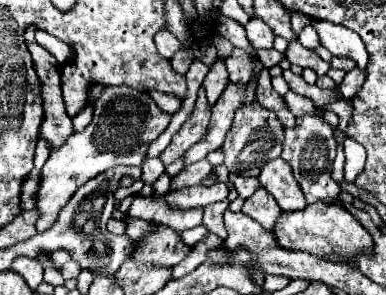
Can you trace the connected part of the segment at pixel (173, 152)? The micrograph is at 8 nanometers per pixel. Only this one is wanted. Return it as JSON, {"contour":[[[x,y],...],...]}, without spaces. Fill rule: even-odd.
{"contour":[[[200,88],[198,90],[198,98],[196,98],[196,106],[194,106],[194,112],[192,112],[190,120],[186,120],[186,124],[182,126],[182,132],[178,132],[178,136],[174,136],[174,140],[168,144],[166,152],[162,152],[162,156],[160,156],[164,166],[172,164],[190,146],[194,146],[198,140],[202,140],[202,136],[208,130],[208,120],[210,120],[210,104],[206,100],[204,88]]]}

